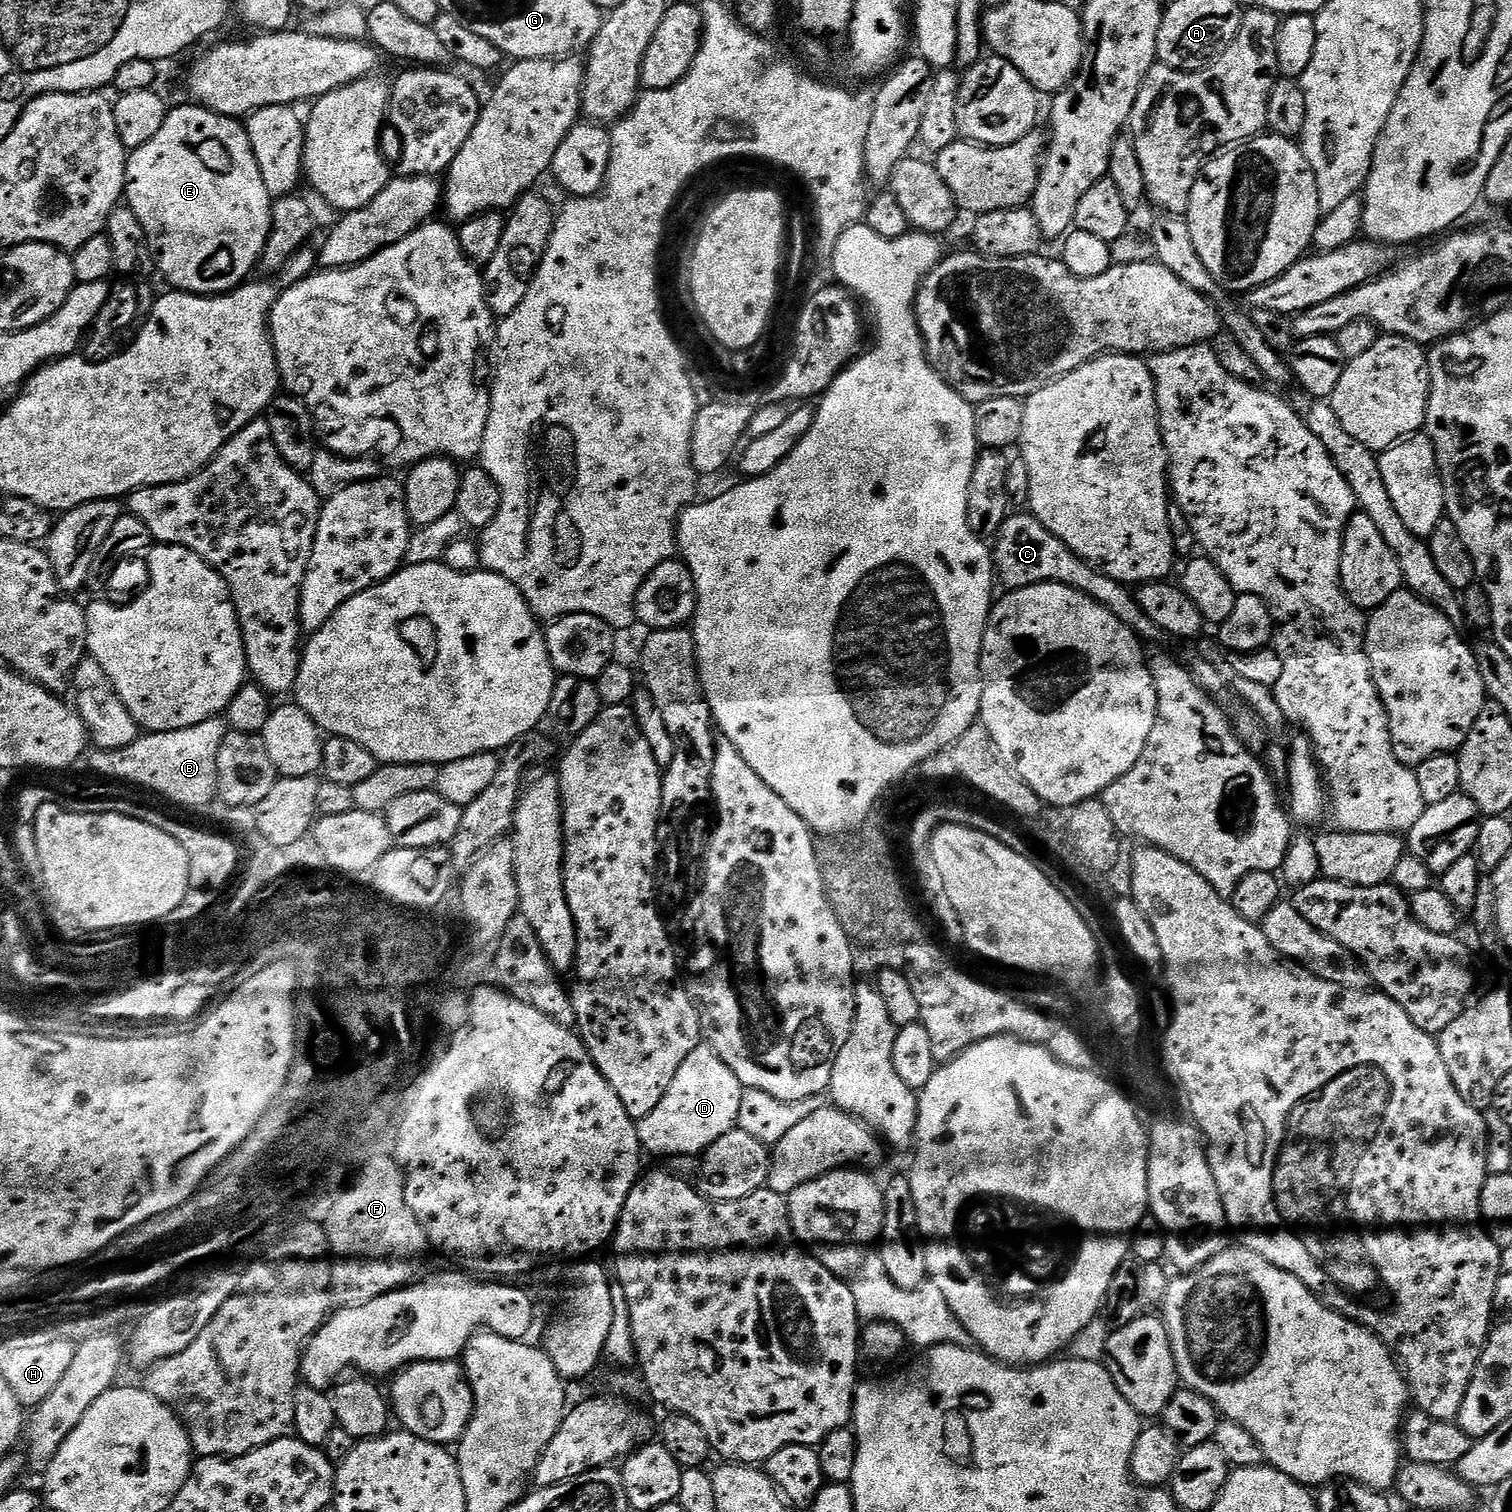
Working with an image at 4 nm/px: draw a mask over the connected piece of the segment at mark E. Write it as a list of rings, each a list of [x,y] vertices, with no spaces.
[[[191,106],[192,108],[175,108],[169,111],[166,122],[162,122],[162,130],[146,142],[146,146],[131,149],[128,158],[128,169],[124,179],[124,194],[127,207],[138,214],[138,222],[142,222],[142,230],[146,230],[148,245],[152,247],[154,268],[169,280],[171,287],[178,292],[192,292],[196,296],[215,296],[217,294],[230,294],[249,279],[252,271],[257,271],[260,256],[270,234],[272,225],[272,197],[266,190],[266,182],[262,182],[262,170],[258,170],[258,158],[254,158],[254,150],[250,146],[248,129],[239,119],[230,116],[220,116],[211,112],[209,108]]]

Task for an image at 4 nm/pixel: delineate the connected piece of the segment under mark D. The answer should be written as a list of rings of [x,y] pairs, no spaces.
[[[701,1046],[678,1066],[678,1074],[674,1074],[674,1082],[670,1082],[670,1090],[666,1090],[666,1098],[646,1114],[636,1126],[640,1147],[645,1153],[653,1152],[656,1156],[695,1156],[704,1149],[718,1142],[731,1128],[740,1123],[740,1107],[744,1085],[718,1058],[718,1054],[710,1046]]]

